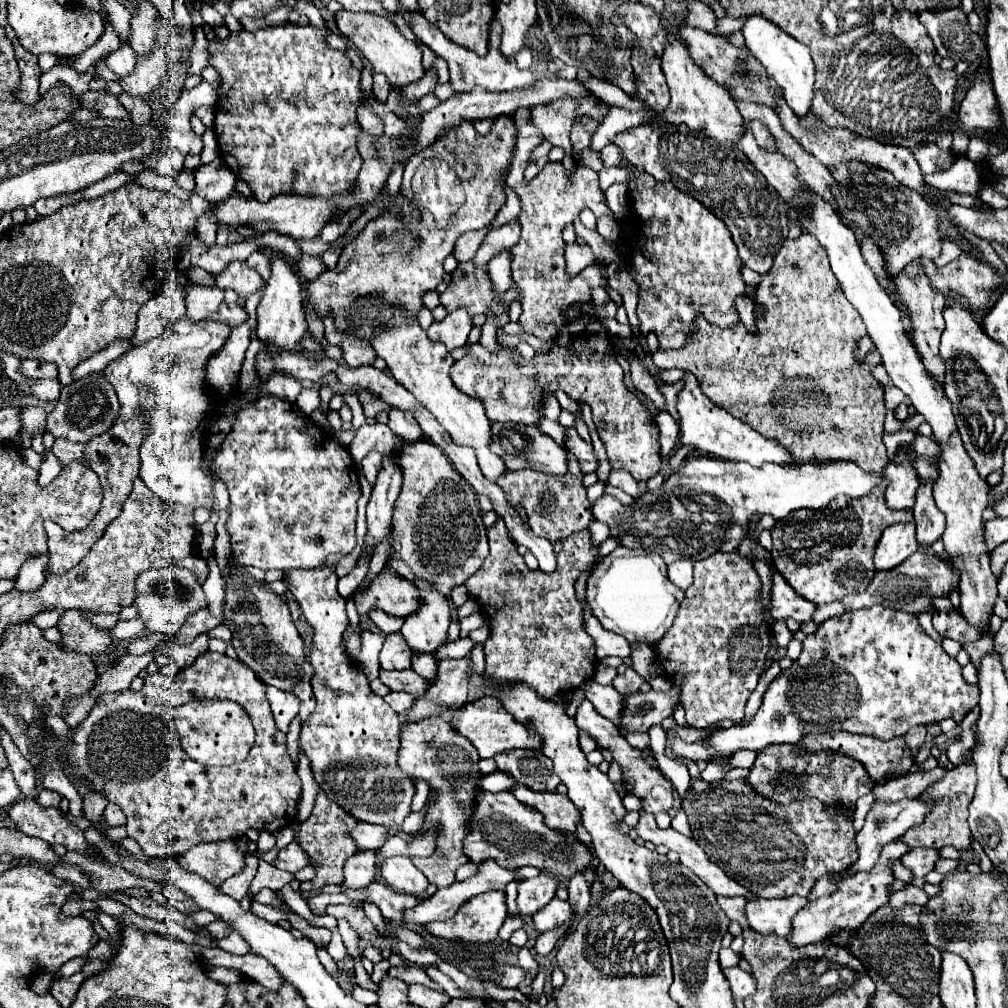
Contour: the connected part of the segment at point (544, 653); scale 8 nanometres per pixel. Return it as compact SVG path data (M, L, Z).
M497 517L495 525L489 527L487 537L489 537L489 547L491 547L491 549L489 549L489 555L487 555L487 559L483 561L481 569L465 581L467 595L479 605L481 613L489 619L489 627L491 627L491 635L489 635L489 639L483 643L483 647L485 647L485 663L487 663L487 667L485 667L487 677L493 679L493 681L525 681L525 683L529 683L529 685L531 685L541 697L547 697L547 699L555 697L557 693L567 693L567 691L577 689L583 681L587 681L587 679L593 677L593 673L595 673L595 665L597 665L597 657L595 657L595 641L593 641L593 637L585 631L583 605L577 601L577 589L575 589L575 583L577 583L579 575L585 573L585 571L593 565L595 559L599 559L599 545L593 545L593 543L591 543L591 533L589 533L589 529L583 529L583 531L579 531L579 533L575 533L575 535L571 535L571 537L567 537L567 539L563 541L563 549L561 549L559 555L557 555L557 569L555 569L553 573L541 573L539 569L537 569L537 571L531 571L531 569L523 563L523 557L519 555L517 545L515 545L513 539L509 537L509 531L507 531L507 525L505 525L503 517Z

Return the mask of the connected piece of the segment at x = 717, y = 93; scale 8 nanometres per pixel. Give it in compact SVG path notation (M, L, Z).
M667 35L669 43L665 45L663 51L663 61L661 61L661 69L667 77L667 85L671 91L671 103L669 107L659 113L667 123L675 123L675 125L687 125L689 129L699 129L701 133L707 133L707 137L719 141L719 143L739 143L739 139L743 137L745 131L745 119L741 117L741 113L737 111L735 101L731 101L727 89L723 89L721 85L715 85L715 81L711 81L709 77L703 77L703 71L695 65L695 61L691 59L687 47L673 35Z

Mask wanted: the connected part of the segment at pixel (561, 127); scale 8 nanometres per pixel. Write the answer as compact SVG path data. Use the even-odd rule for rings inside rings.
M563 97L559 101L553 101L551 105L539 105L531 110L530 119L533 127L537 127L545 141L551 145L563 147L567 155L571 155L571 141L569 131L571 125L579 117L593 117L603 121L607 109L597 107L595 101L589 97Z

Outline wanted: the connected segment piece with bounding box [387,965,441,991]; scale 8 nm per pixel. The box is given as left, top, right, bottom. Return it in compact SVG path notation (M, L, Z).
M407 965L407 967L391 967L391 969L387 971L387 975L397 977L397 979L409 983L409 985L411 985L411 983L421 983L421 985L425 985L425 987L431 987L431 989L439 989L439 991L441 991L441 987L439 987L435 981L431 981L421 967L411 967L411 965Z

